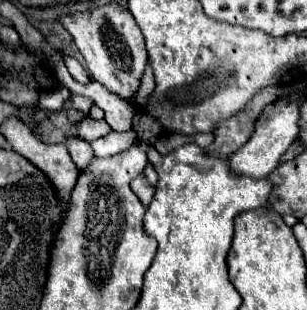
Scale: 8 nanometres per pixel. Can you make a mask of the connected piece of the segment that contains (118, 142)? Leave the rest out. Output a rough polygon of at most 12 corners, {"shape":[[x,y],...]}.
{"shape":[[133,129],[111,131],[90,144],[97,157],[126,150],[137,141]]}

